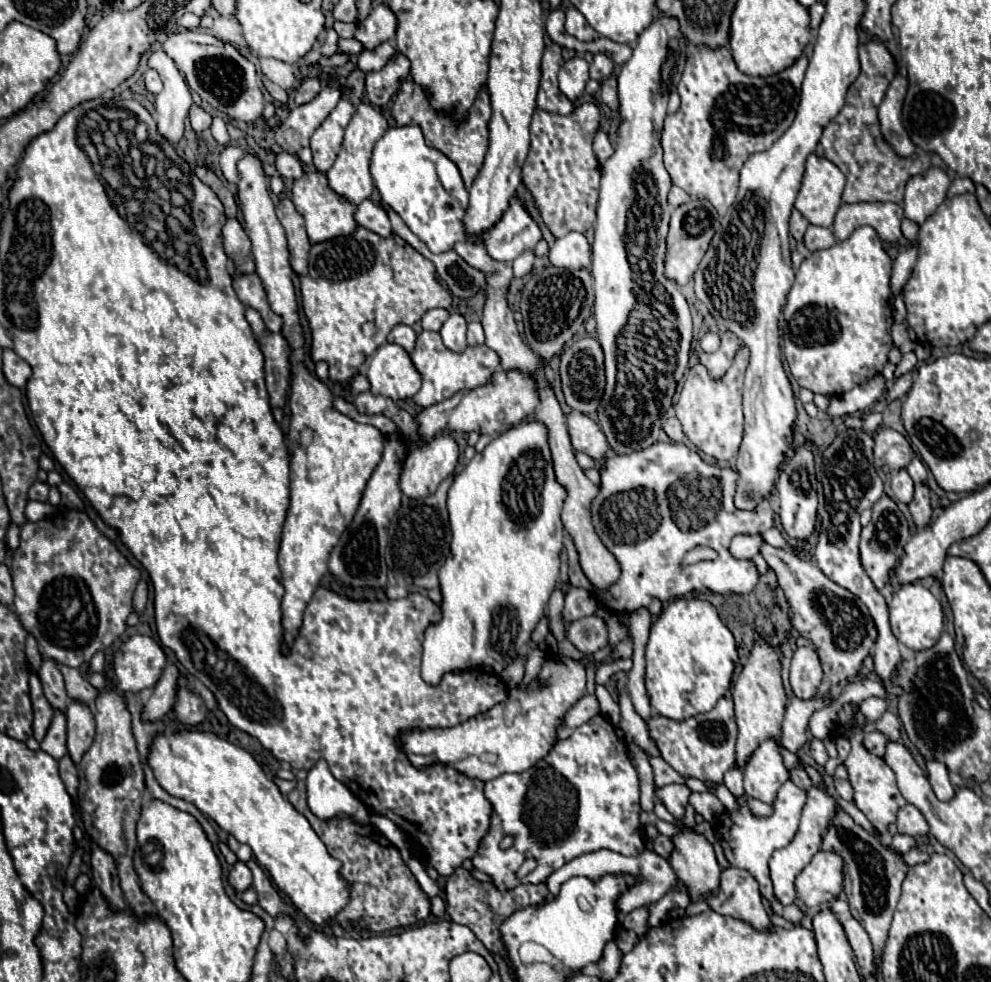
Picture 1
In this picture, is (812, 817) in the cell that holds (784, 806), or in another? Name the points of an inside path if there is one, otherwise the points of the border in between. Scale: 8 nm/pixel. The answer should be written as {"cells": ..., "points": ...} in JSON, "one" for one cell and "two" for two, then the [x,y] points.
{"cells":"two","points":[[782,848],[789,845],[791,839],[795,837],[795,833],[797,833],[802,810],[807,800],[807,792]]}

